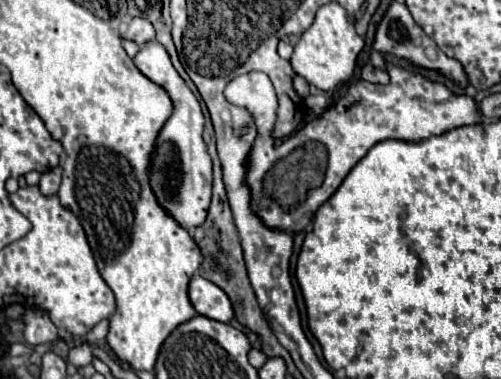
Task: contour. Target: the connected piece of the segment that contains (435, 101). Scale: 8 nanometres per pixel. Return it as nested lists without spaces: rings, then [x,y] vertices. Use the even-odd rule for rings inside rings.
[[[387,65],[387,71],[391,75],[389,85],[357,81],[351,85],[347,97],[333,103],[321,117],[309,121],[281,145],[277,145],[275,137],[270,137],[270,124],[274,124],[277,117],[278,99],[269,77],[251,71],[235,77],[225,87],[227,101],[245,107],[257,125],[257,139],[247,157],[245,183],[251,195],[251,211],[265,227],[285,233],[307,231],[315,211],[337,191],[357,161],[379,141],[423,141],[479,121],[479,111],[471,97],[457,97],[449,93],[445,85],[429,83],[421,75],[411,75],[395,65]]]

